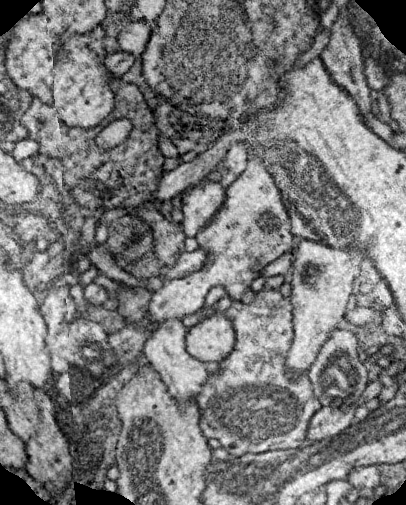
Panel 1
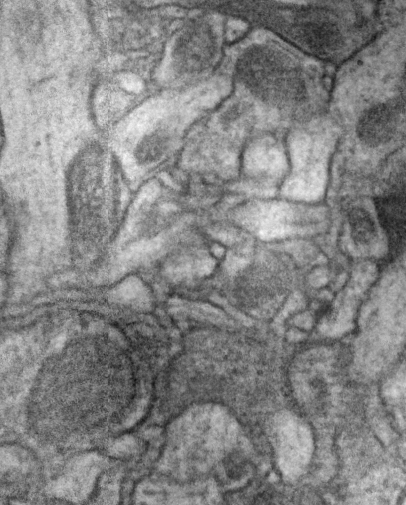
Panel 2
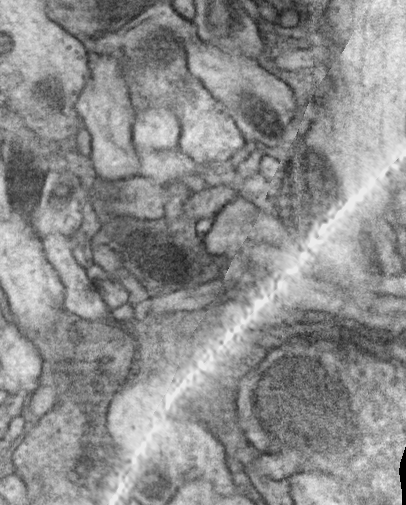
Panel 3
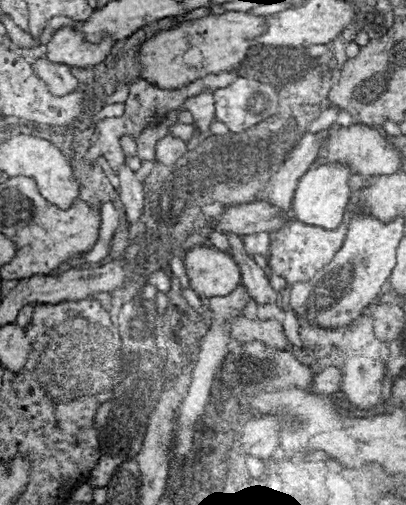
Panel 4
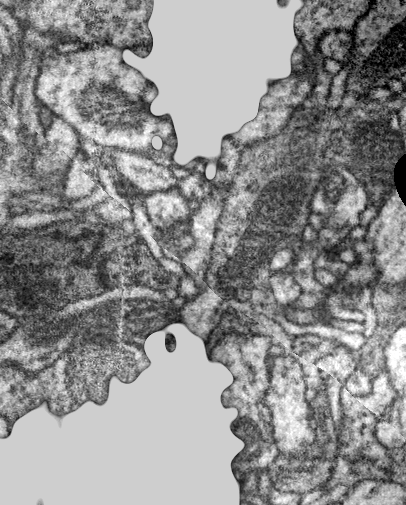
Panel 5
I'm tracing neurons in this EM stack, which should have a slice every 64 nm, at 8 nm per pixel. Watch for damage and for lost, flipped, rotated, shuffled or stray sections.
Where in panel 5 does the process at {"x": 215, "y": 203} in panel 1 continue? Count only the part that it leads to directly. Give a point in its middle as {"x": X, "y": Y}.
{"x": 169, "y": 209}

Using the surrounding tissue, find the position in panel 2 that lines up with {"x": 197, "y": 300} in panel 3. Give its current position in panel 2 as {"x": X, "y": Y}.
{"x": 224, "y": 322}

